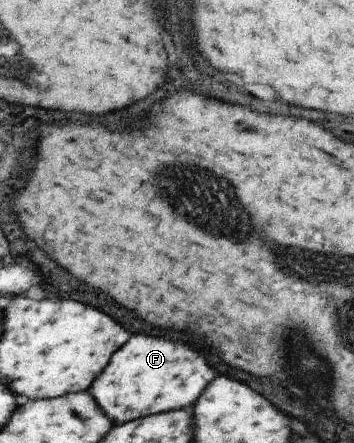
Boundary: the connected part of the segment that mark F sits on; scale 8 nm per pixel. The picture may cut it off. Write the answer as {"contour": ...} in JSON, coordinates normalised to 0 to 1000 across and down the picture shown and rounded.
{"contour":[[[370,756],[347,788],[331,788],[280,856],[257,865],[257,896],[325,955],[353,955],[427,932],[460,932],[545,914],[562,887],[607,851],[579,806],[528,774],[427,756]]]}

